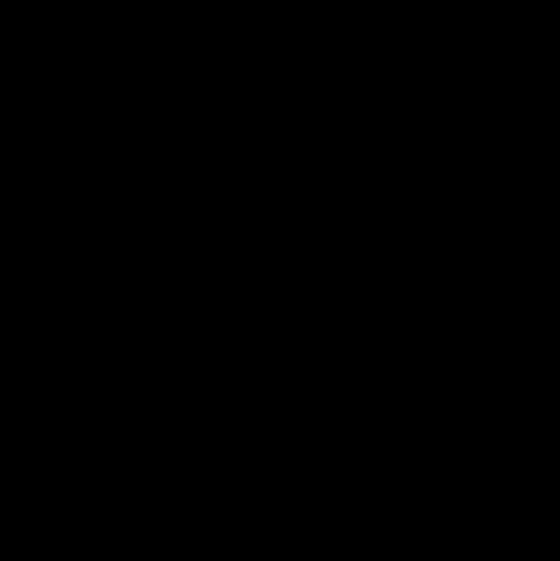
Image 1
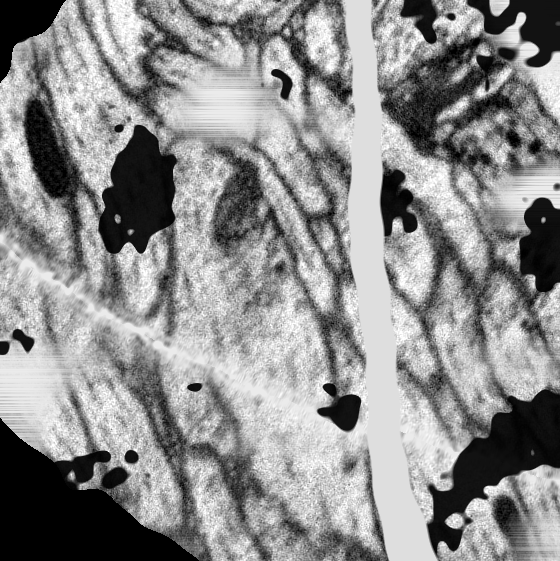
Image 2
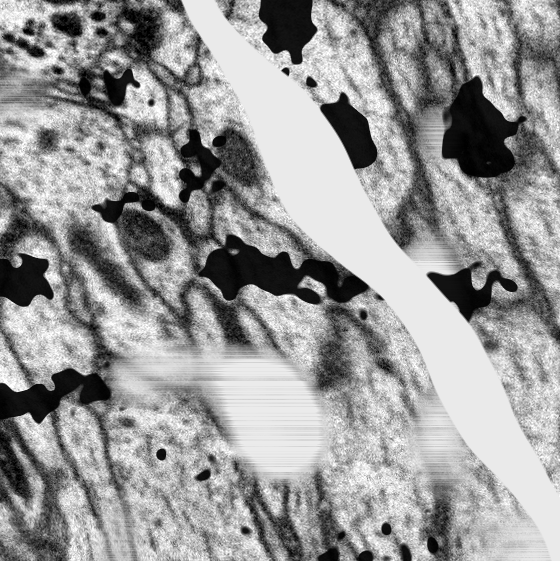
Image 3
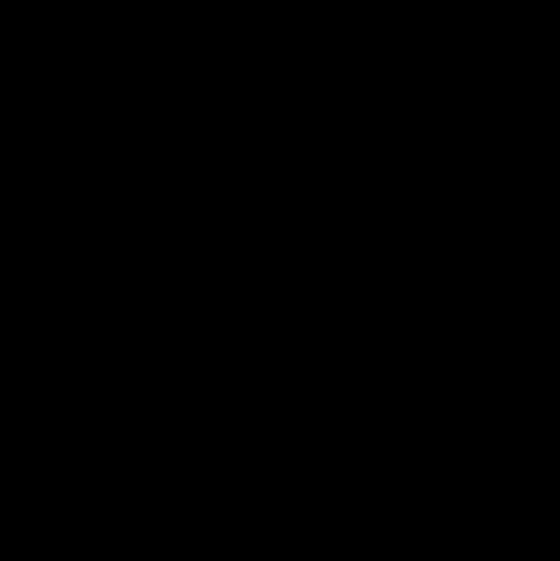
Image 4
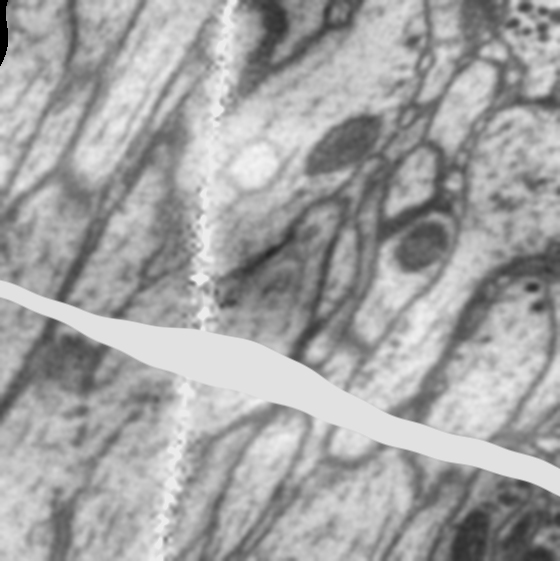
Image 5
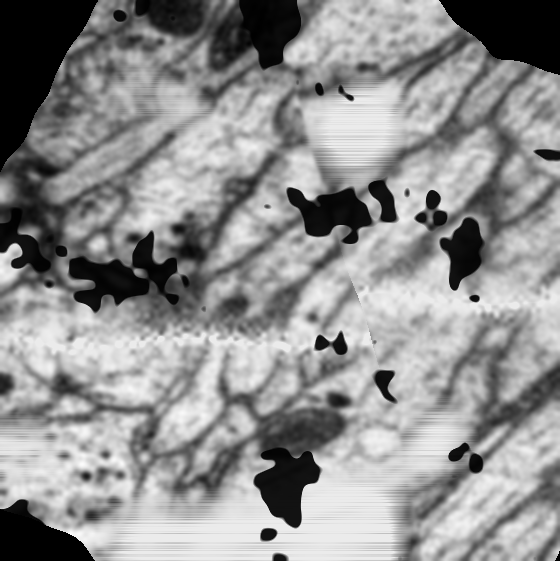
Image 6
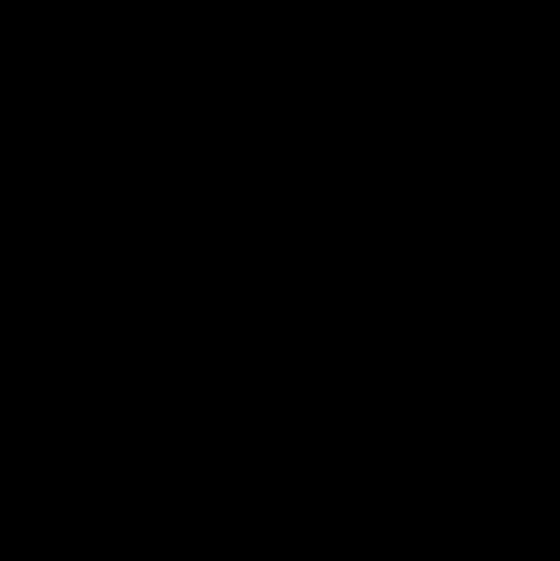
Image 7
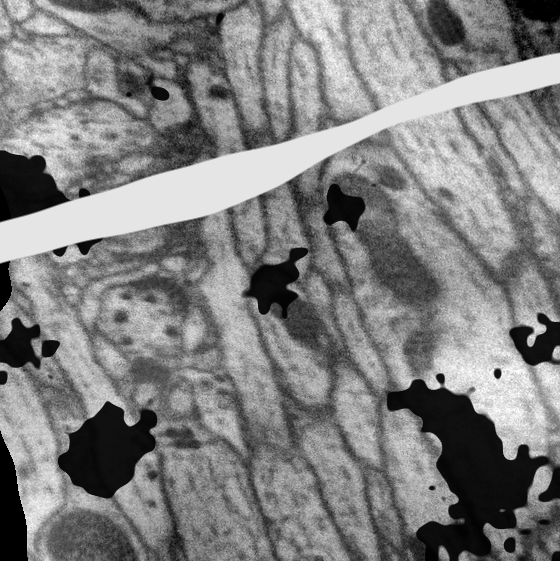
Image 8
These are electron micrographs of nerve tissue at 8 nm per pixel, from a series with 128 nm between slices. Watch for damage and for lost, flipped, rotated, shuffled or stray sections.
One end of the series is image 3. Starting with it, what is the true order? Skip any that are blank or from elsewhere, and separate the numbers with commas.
3, 5, 6, 2, 8

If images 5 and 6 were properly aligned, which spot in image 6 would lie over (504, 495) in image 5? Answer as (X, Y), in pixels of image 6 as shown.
(184, 82)

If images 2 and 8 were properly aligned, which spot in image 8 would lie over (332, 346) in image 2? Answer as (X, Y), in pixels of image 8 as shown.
(382, 365)

